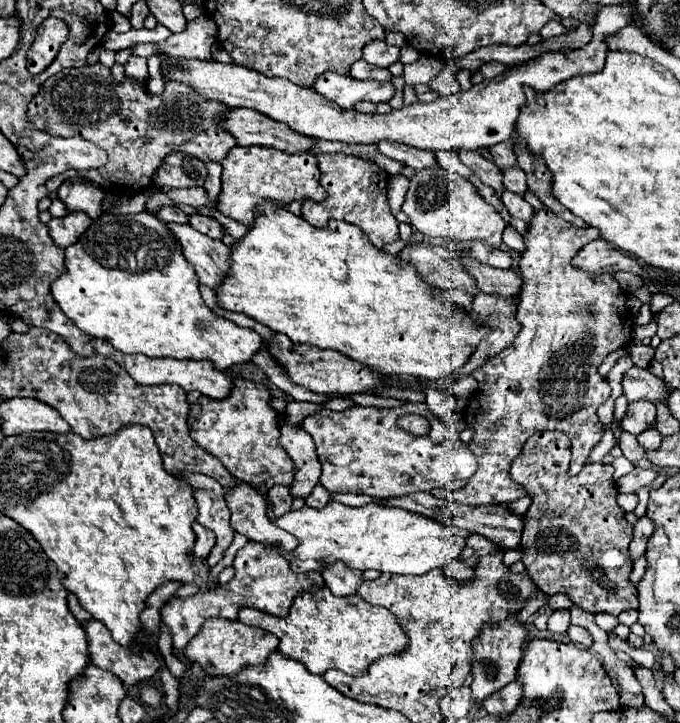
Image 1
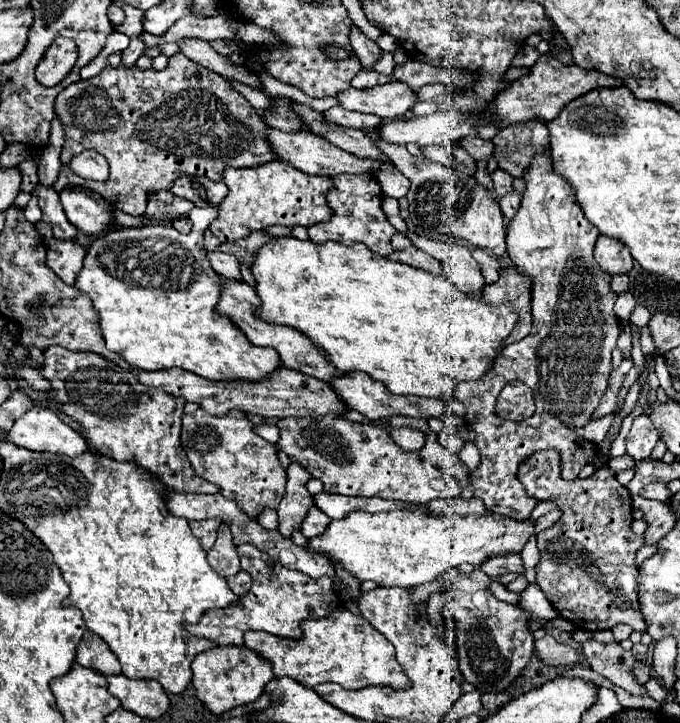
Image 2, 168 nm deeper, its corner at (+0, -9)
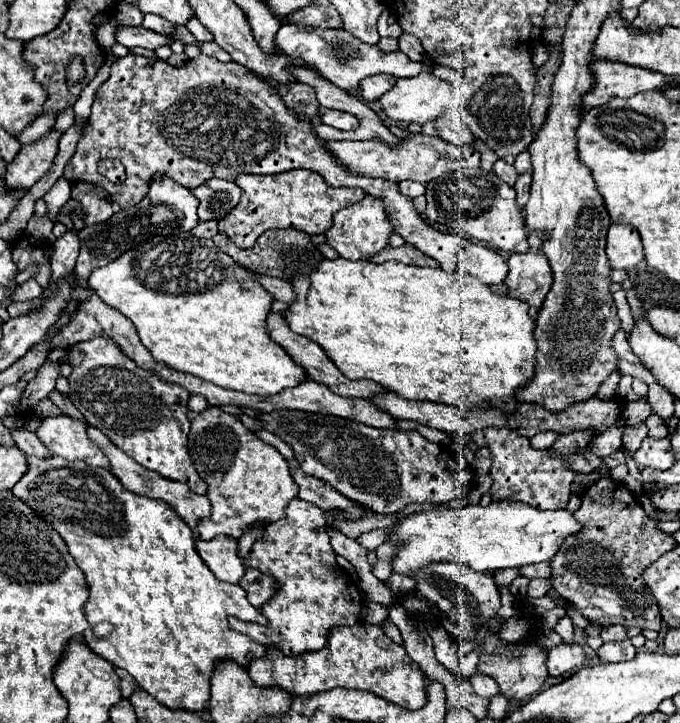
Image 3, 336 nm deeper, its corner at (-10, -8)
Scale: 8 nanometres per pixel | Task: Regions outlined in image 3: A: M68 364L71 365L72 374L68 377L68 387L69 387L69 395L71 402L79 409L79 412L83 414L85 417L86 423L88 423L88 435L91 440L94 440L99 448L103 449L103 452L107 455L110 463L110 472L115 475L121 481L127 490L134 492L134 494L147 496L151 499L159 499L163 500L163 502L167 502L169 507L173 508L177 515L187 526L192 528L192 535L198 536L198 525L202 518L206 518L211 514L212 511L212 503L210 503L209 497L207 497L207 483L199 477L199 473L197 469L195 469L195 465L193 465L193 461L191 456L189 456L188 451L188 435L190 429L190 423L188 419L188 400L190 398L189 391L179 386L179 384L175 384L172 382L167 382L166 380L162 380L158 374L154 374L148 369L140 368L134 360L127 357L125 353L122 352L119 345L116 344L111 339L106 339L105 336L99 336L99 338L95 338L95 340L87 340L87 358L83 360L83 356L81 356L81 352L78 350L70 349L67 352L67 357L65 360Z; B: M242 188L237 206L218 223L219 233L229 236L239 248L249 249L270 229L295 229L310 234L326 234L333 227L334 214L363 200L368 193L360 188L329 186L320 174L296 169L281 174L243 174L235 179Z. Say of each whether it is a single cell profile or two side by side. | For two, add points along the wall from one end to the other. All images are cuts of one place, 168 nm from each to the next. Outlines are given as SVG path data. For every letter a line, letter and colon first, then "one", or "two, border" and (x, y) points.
A: two, border (88, 425), (96, 427), (140, 465), (168, 479), (181, 481), (196, 493), (205, 495)
B: one

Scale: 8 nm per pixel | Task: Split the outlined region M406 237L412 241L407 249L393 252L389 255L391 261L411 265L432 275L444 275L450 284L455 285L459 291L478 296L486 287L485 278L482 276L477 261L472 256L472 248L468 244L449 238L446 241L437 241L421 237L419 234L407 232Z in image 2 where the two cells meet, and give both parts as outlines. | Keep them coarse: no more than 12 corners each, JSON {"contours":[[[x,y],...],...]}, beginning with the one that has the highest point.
{"contours":[[[412,232],[415,247],[441,263],[446,280],[478,296],[485,278],[468,244]],[[413,244],[389,255],[432,275],[443,275],[441,263]]]}

